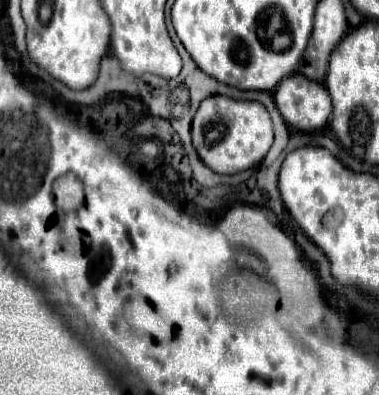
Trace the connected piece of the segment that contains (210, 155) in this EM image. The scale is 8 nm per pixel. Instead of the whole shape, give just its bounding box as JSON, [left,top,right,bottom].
[191,96,273,174]

